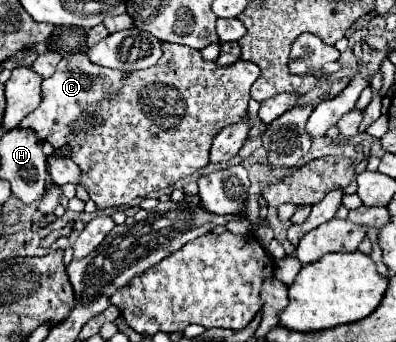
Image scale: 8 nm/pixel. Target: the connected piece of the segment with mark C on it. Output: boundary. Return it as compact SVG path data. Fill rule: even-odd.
M84 52L68 54L58 64L56 72L42 82L42 102L32 114L28 114L20 122L20 126L34 130L40 140L50 142L54 148L64 148L68 144L68 136L74 132L72 130L74 120L88 112L88 106L92 106L92 100L116 98L120 88L124 86L126 78L128 78L128 72L98 66L98 64L90 62L88 54L84 54Z

